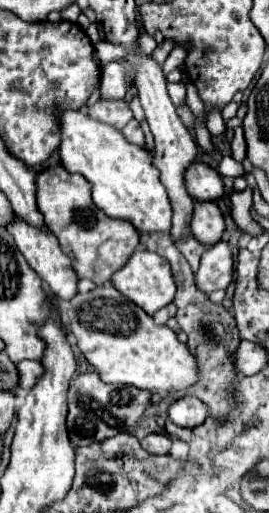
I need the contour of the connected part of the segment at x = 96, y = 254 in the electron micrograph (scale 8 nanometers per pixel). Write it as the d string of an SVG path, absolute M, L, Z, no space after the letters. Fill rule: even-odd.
M63 167L45 169L37 175L37 207L45 217L45 225L57 235L63 253L73 263L79 279L87 277L95 285L103 285L111 275L127 263L139 245L139 233L123 219L111 219L99 211L91 199L91 183L83 175L71 175Z

